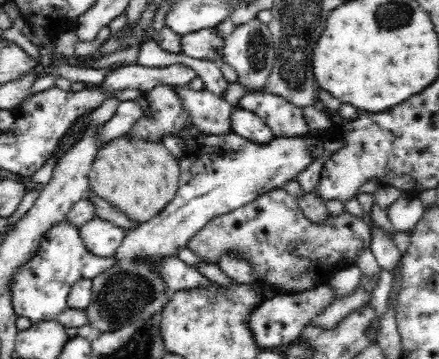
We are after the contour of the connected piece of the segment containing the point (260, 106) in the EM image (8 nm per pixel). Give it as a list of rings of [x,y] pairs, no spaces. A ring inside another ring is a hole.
[[[246,92],[237,106],[259,115],[275,138],[306,139],[311,135],[304,121],[303,108],[271,93]]]

